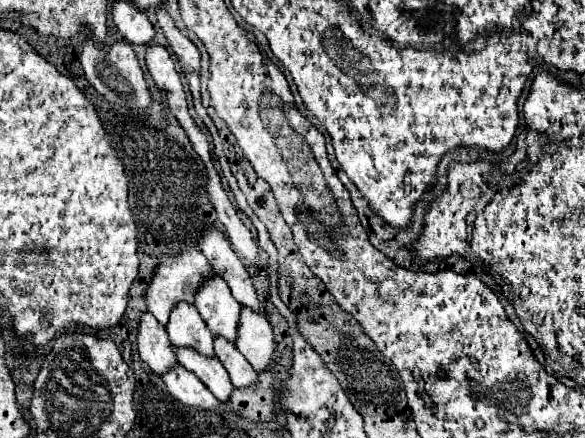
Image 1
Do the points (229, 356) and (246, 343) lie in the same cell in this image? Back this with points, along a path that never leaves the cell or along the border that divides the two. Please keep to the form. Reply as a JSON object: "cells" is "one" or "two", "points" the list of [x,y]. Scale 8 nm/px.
{"cells":"two","points":[[235,345],[237,350],[247,359],[247,362],[259,373]]}

